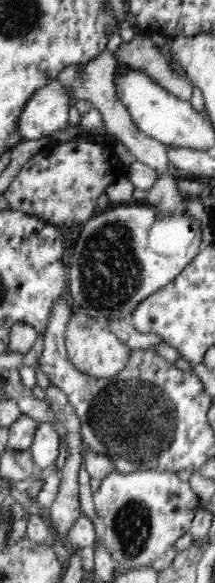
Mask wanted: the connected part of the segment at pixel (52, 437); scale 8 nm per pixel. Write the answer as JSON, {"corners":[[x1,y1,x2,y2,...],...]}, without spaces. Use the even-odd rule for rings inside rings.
{"corners":[[39,422,32,445,29,447,36,466,44,470,61,460,60,439,60,435,54,430,51,423]]}

